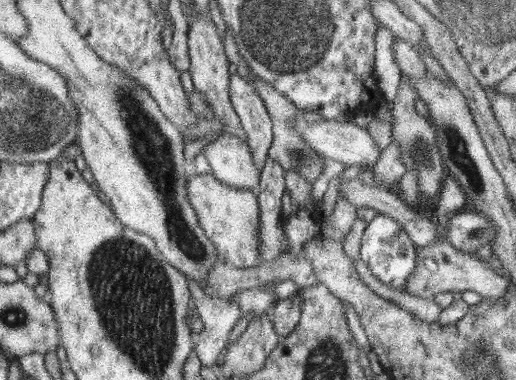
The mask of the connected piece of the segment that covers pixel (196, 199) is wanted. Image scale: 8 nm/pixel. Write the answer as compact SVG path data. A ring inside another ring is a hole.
M212 174L198 175L190 177L187 183L188 202L194 207L196 214L200 220L200 227L207 234L207 238L216 244L216 250L219 253L221 265L224 262L230 262L236 269L247 271L250 267L256 267L259 264L259 254L261 250L258 248L258 230L260 230L260 207L259 198L255 191L242 191L228 185L220 183Z

